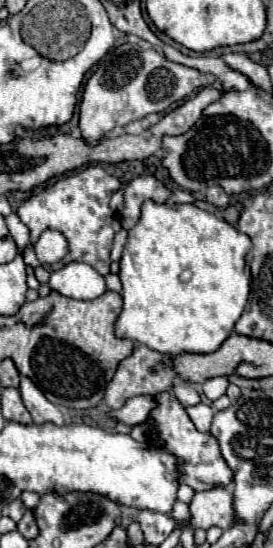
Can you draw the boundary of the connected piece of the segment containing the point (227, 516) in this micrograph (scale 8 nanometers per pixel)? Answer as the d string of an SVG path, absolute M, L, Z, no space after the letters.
M214 487L210 491L200 491L190 503L192 527L210 529L212 525L224 529L236 523L236 511L232 511L232 491L226 487Z

